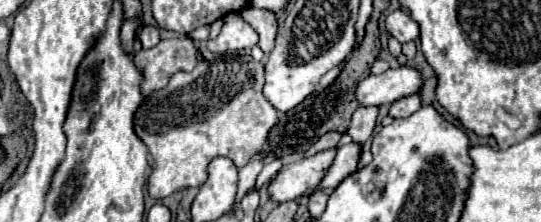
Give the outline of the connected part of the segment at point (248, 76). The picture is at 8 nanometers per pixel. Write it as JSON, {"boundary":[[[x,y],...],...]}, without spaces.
{"boundary":[[[228,55],[212,61],[200,61],[190,73],[176,73],[170,83],[148,95],[134,117],[136,135],[148,145],[154,159],[152,173],[148,177],[148,191],[154,199],[168,197],[184,187],[200,187],[208,179],[208,163],[216,157],[228,157],[238,169],[242,169],[252,155],[256,155],[264,143],[268,143],[268,131],[278,123],[278,111],[264,99],[264,63],[254,61],[250,55]]]}

